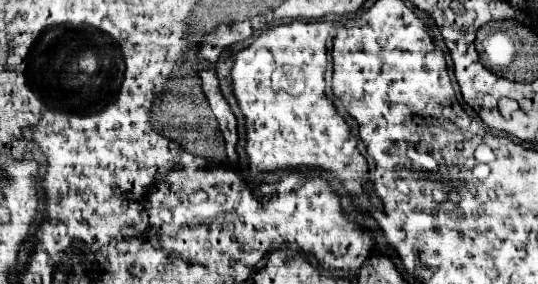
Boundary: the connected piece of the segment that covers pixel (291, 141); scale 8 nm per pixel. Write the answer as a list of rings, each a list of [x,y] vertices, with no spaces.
[[[290,22],[264,30],[248,48],[236,54],[236,62],[232,68],[234,96],[238,98],[238,104],[246,118],[246,154],[250,158],[252,174],[278,172],[290,166],[320,166],[322,170],[328,170],[336,178],[340,178],[348,186],[348,192],[360,194],[360,174],[366,170],[366,158],[362,158],[362,154],[358,152],[356,134],[336,112],[332,100],[326,96],[324,90],[328,36],[330,22]]]

